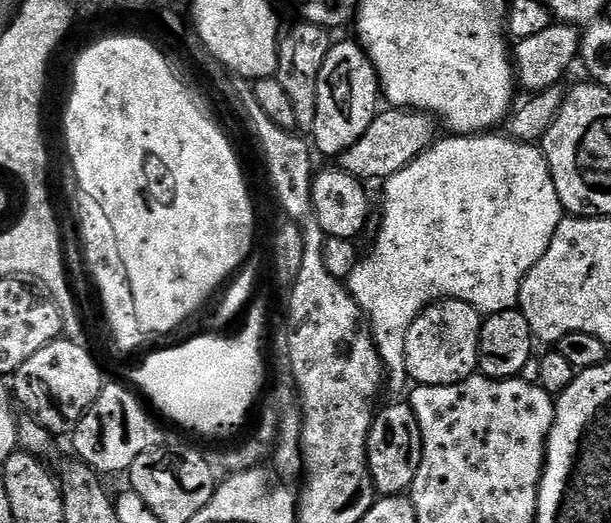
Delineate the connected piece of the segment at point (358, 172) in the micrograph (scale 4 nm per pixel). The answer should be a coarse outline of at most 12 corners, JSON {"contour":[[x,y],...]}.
{"contour":[[387,107],[340,157],[385,182],[436,139],[424,112]]}

